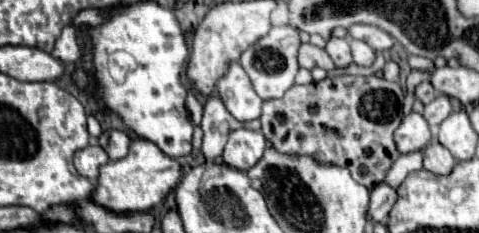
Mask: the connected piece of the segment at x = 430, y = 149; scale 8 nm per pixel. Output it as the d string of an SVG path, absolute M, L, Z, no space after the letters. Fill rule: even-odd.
M431 141L423 151L423 167L435 175L449 175L455 163L453 155L437 141Z

